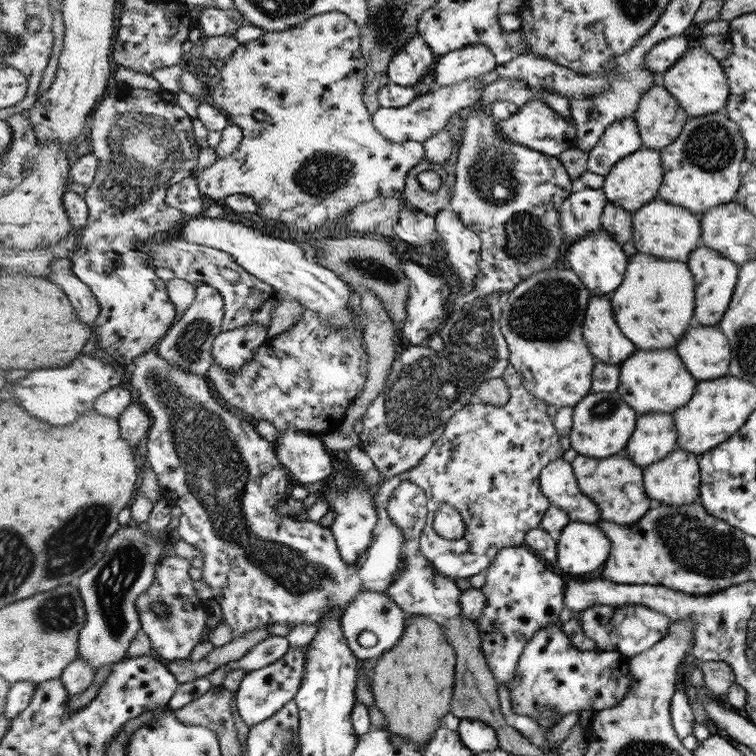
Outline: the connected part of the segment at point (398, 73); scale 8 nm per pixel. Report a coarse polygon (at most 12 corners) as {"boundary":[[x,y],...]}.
{"boundary":[[417,32],[387,68],[390,82],[414,86],[434,66]]}

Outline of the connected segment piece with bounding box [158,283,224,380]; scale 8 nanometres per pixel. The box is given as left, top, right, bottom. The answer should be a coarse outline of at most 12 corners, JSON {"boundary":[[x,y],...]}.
{"boundary":[[197,285],[197,300],[158,352],[208,380],[224,300]]}

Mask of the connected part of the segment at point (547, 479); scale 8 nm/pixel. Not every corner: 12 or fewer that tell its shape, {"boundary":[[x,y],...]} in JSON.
{"boundary":[[570,462],[545,466],[539,484],[570,521],[592,524],[600,508],[579,487]]}

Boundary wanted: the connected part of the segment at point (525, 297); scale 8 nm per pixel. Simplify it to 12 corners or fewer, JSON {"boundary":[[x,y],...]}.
{"boundary":[[557,267],[500,297],[512,367],[547,404],[591,392],[592,292]]}

